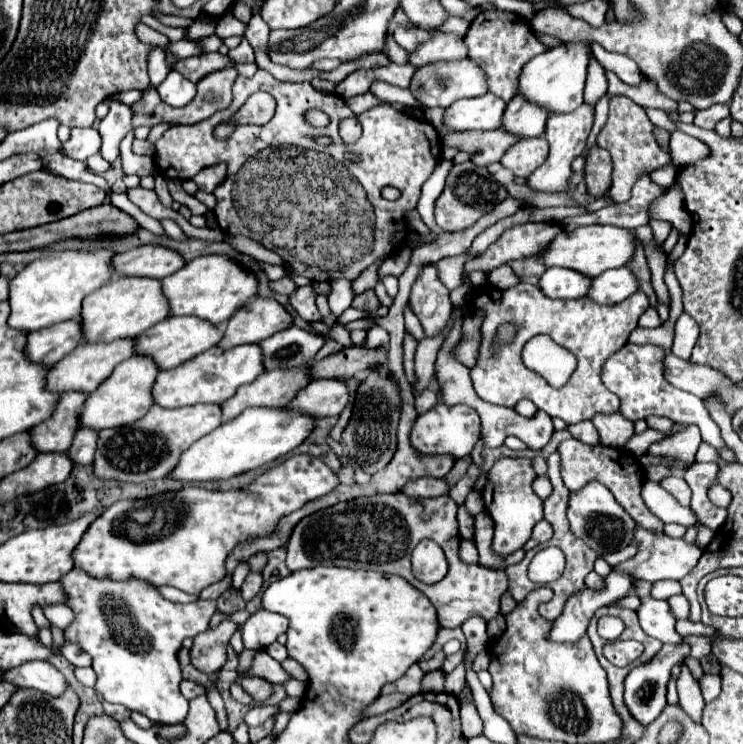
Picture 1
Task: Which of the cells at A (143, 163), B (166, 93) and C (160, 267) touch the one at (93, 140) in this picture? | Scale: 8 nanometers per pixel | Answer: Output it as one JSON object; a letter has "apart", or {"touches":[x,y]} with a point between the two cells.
{"A":"apart","B":"apart","C":"apart"}

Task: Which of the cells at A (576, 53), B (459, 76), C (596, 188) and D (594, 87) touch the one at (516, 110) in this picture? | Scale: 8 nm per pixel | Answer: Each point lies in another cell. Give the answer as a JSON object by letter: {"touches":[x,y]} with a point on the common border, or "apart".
{"A":{"touches":[533,102]},"B":"apart","C":"apart","D":"apart"}

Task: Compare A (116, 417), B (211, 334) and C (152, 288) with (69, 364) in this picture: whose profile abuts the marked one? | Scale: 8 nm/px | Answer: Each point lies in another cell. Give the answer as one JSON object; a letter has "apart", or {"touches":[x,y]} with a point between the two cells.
{"A":{"touches":[111,372]},"B":{"touches":[134,347]},"C":{"touches":[108,341]}}

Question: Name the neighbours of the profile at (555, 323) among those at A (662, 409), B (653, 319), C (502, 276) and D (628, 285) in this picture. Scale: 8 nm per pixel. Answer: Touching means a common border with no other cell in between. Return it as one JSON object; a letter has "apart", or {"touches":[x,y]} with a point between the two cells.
{"A":{"touches":[601,378]},"B":{"touches":[640,315]},"C":{"touches":[502,289]},"D":{"touches":[612,303]}}

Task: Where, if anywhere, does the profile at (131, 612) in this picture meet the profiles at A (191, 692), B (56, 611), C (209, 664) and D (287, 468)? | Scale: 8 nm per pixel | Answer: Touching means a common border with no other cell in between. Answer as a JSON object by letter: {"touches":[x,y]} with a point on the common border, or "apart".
{"A":{"touches":[181,692]},"B":{"touches":[71,611]},"C":{"touches":[201,632]},"D":{"touches":[116,579]}}

